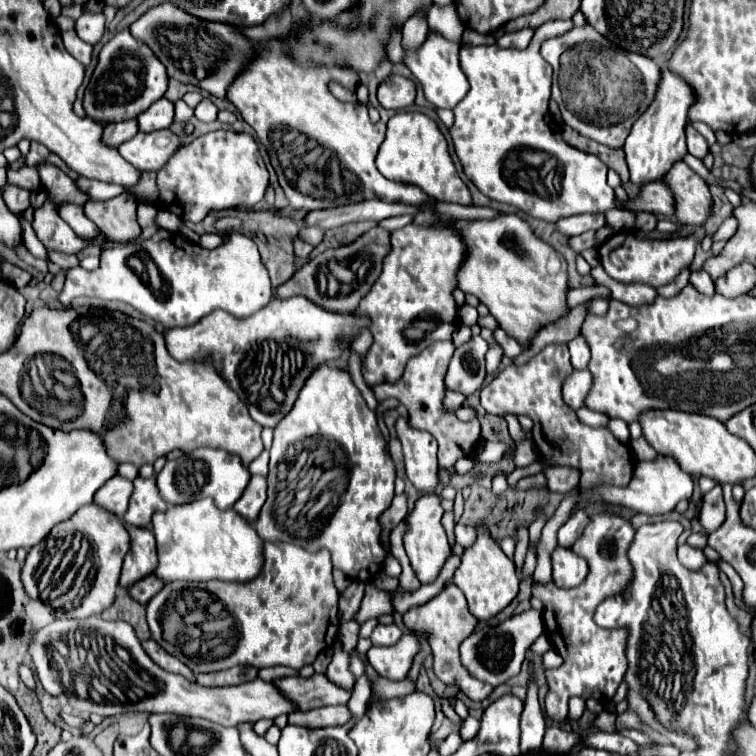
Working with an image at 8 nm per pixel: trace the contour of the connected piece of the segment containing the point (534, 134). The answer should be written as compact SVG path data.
M552 20L542 24L536 30L532 42L524 50L516 48L500 48L492 46L460 46L460 68L466 72L470 82L470 92L456 104L454 126L450 128L450 136L454 140L456 156L462 162L464 174L472 180L482 194L492 200L512 204L534 218L542 218L546 222L554 222L560 216L572 214L596 214L614 208L614 192L606 184L608 166L594 154L586 154L568 146L562 140L560 126L552 120L548 112L550 102L550 84L552 84L552 68L540 56L540 44L544 40L560 36L570 30L572 20Z

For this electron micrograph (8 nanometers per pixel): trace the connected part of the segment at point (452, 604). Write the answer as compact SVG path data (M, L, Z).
M448 582L444 586L444 590L434 596L432 600L428 600L426 604L422 606L414 606L410 608L404 616L404 626L410 628L410 630L426 630L430 634L428 638L428 644L432 646L432 656L434 656L434 672L436 676L446 682L446 684L452 684L452 686L458 686L470 700L484 700L490 692L492 692L492 686L490 684L484 684L484 682L478 682L474 680L466 668L460 664L460 654L458 654L458 646L460 642L468 636L468 632L472 632L478 624L476 616L472 616L472 612L468 612L468 604L464 600L464 594L460 592L460 588L456 588L454 582Z

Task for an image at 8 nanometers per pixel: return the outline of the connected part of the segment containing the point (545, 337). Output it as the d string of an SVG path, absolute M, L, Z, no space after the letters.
M586 302L576 305L564 316L567 320L560 318L555 324L543 327L535 336L532 347L514 358L516 365L528 363L536 354L542 351L548 344L567 344L581 332L583 322L587 316Z

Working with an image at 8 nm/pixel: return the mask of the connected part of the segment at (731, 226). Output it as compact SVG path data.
M731 215L718 228L718 230L712 237L712 240L713 241L720 241L720 240L727 241L735 234L737 227L738 227L737 219L733 215Z

